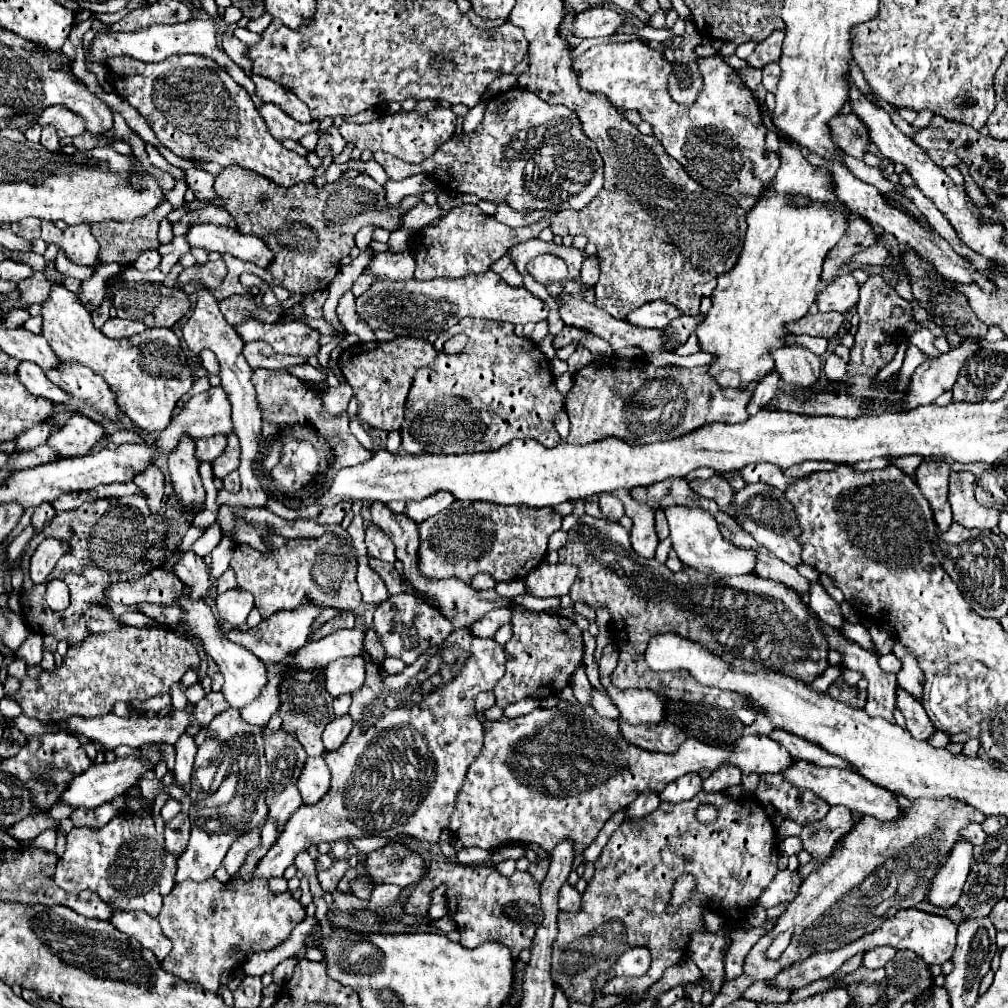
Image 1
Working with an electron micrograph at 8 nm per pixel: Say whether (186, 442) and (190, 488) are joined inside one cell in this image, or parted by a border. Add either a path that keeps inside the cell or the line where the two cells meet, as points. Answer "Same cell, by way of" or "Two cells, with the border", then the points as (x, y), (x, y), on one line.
Same cell, by way of (186, 472)

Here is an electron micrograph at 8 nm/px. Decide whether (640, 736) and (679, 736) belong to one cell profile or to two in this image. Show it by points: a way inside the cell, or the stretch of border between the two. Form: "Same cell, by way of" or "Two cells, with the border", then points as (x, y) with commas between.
Same cell, by way of (648, 735), (661, 747)

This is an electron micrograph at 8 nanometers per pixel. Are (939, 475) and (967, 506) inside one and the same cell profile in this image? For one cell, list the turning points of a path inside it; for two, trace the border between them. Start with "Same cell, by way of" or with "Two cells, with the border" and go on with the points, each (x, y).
Two cells, with the border (952, 470), (952, 472), (950, 472), (948, 500), (952, 509), (952, 518), (954, 522)

